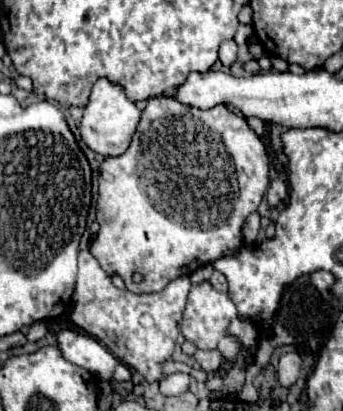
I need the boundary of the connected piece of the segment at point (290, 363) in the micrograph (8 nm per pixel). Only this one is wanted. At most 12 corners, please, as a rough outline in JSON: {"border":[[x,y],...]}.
{"border":[[300,355],[280,357],[278,379],[282,387],[292,387],[300,373]]}

